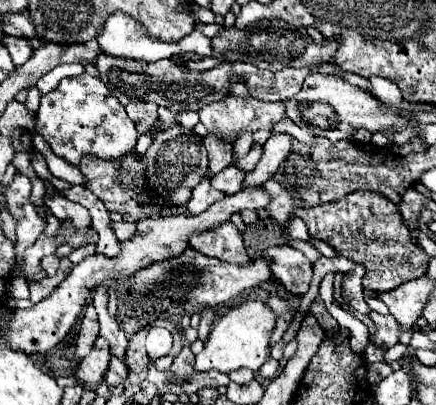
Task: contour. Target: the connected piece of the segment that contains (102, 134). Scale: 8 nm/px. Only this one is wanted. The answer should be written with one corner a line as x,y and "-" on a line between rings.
84,73
82,77
66,77
60,85
42,95
40,109
36,111
34,131
46,139
52,153
72,165
80,165
82,157
94,155
106,161
120,159
132,153
138,131
134,121
126,115
124,105
106,89
106,85

